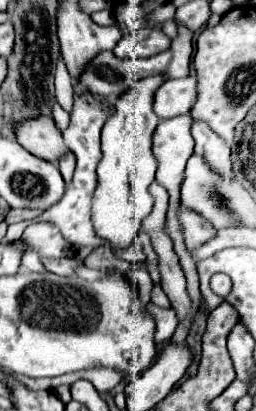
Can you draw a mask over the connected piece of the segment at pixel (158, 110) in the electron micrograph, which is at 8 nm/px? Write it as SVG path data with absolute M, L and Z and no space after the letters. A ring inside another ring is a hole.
M193 74L179 80L167 80L155 92L153 110L161 120L179 114L189 114L195 98L197 98L197 78Z

